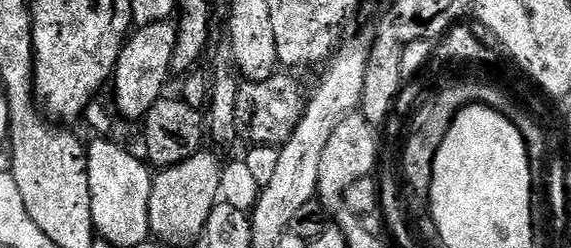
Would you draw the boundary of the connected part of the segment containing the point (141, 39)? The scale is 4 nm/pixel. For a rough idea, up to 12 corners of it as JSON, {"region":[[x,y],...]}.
{"region":[[170,20],[140,25],[115,64],[115,105],[142,122],[164,96]]}

